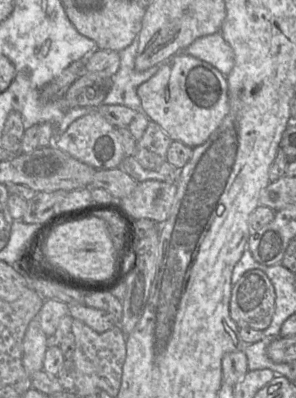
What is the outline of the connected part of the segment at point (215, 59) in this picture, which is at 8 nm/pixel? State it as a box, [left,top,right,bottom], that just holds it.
[180,32,234,76]

